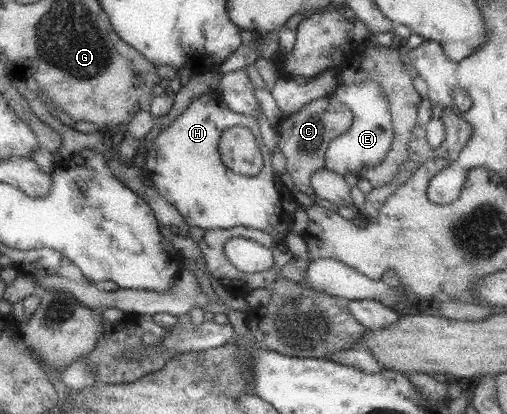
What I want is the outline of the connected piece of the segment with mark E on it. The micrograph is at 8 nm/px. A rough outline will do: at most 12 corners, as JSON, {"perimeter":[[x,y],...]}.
{"perimeter":[[378,82],[330,94],[353,115],[332,138],[324,169],[358,176],[384,161],[394,136]]}

